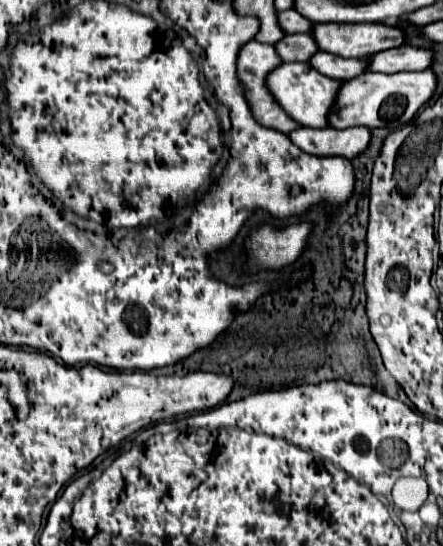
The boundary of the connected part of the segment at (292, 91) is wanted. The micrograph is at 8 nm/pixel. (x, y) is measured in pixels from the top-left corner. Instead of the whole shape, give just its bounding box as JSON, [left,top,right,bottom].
[269,63,343,127]

